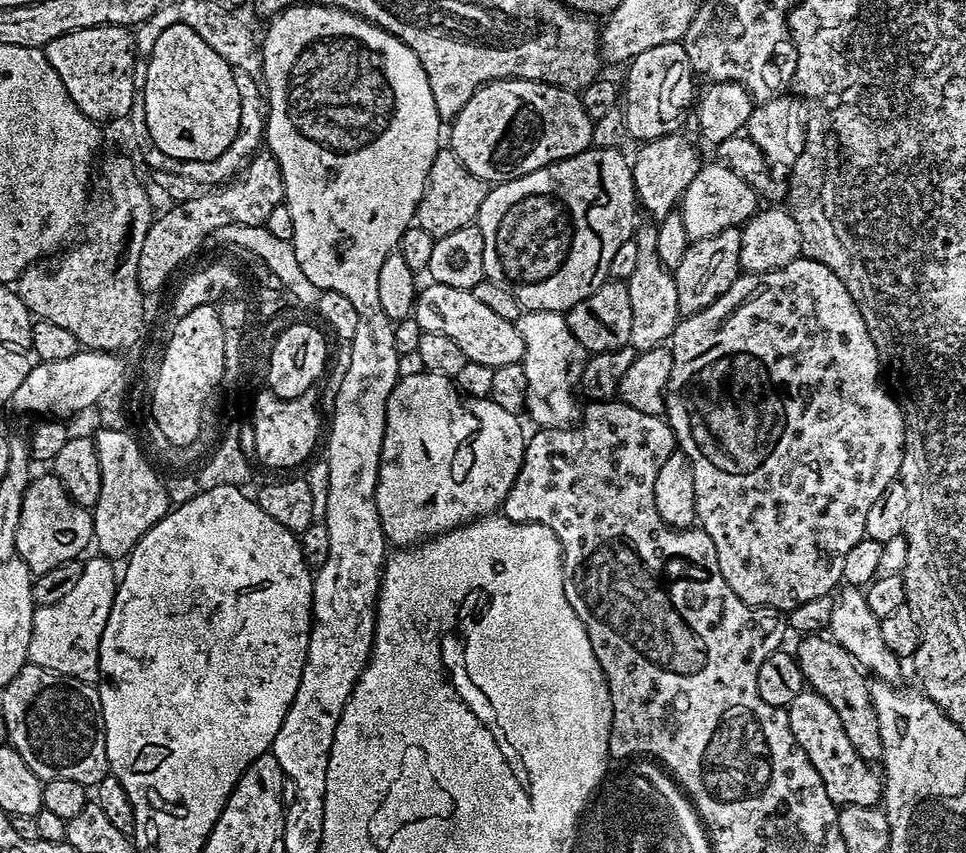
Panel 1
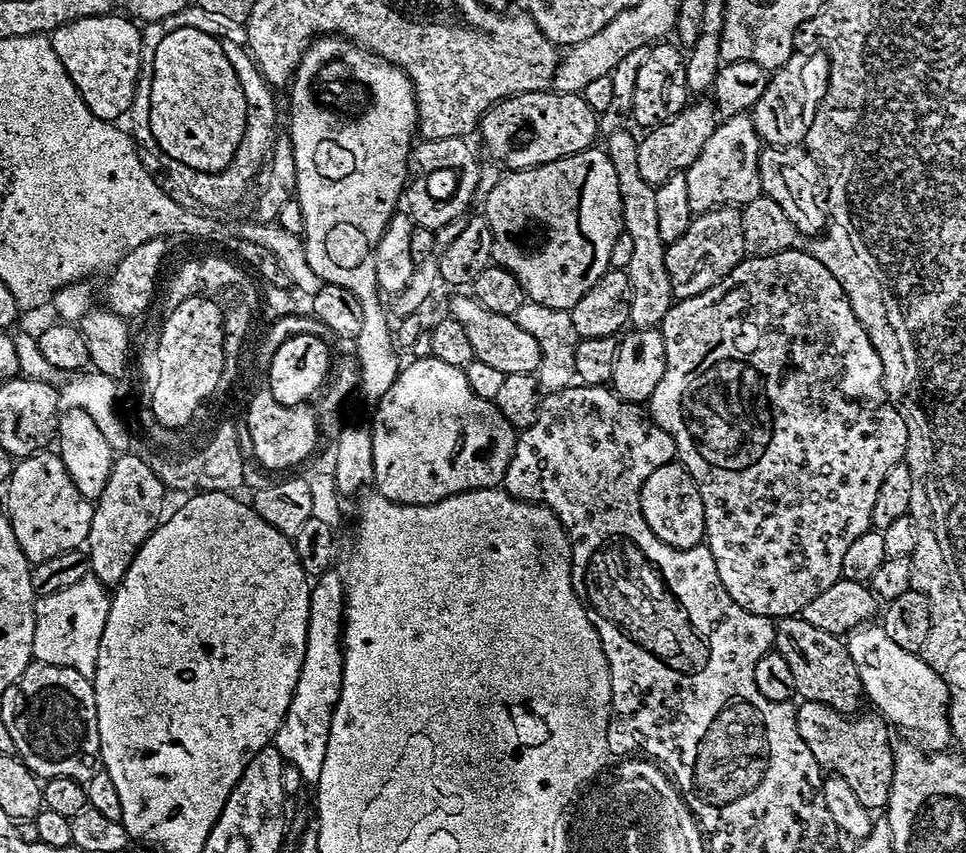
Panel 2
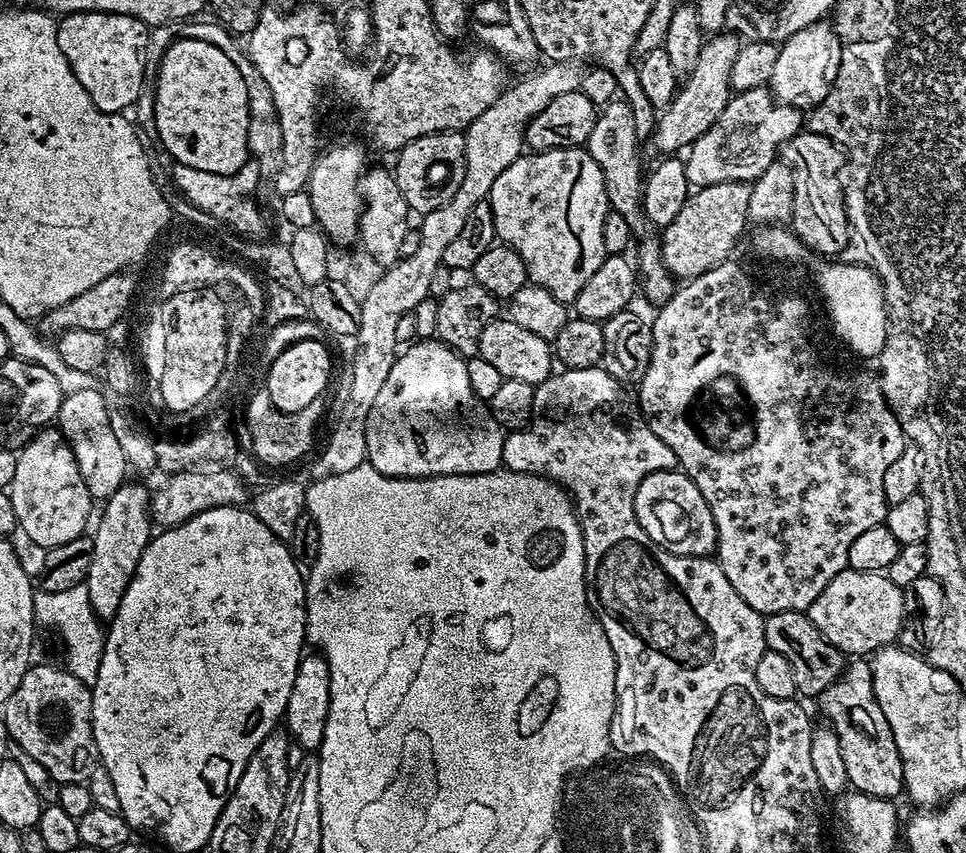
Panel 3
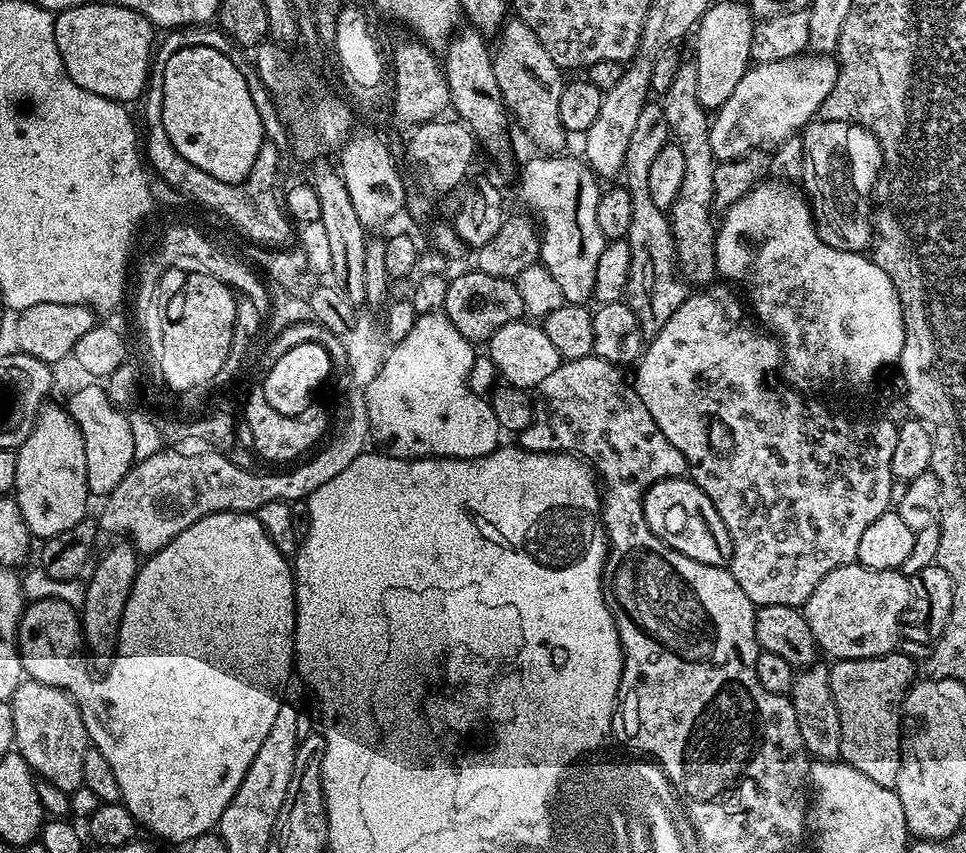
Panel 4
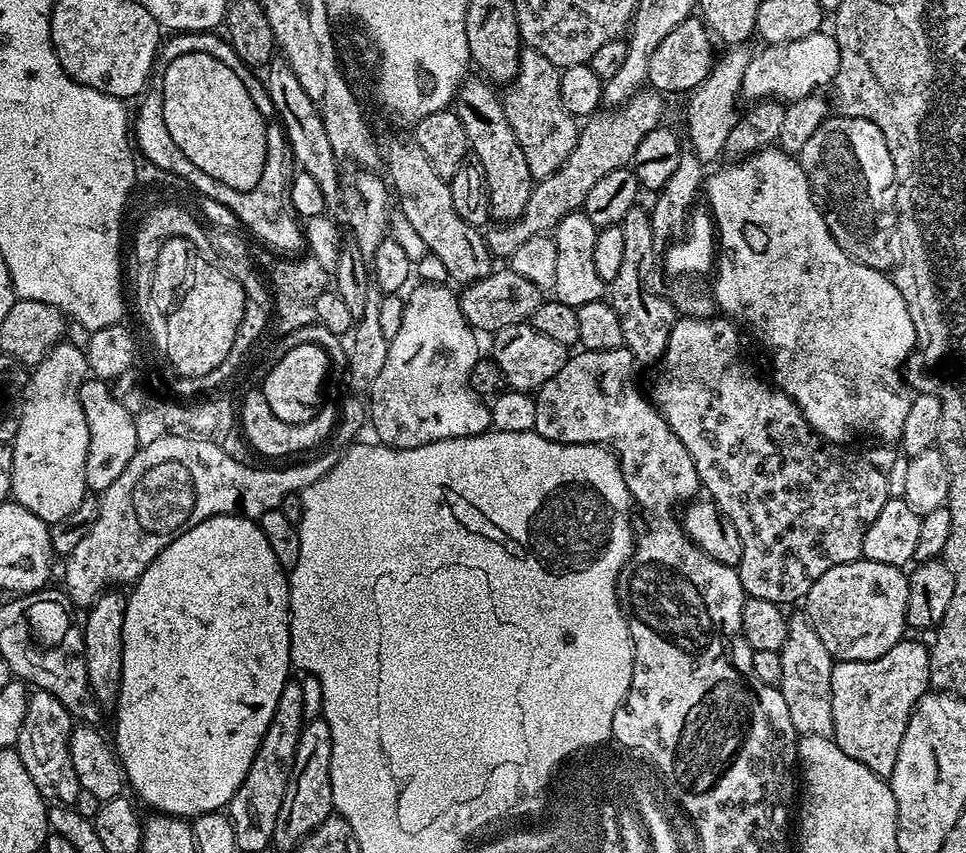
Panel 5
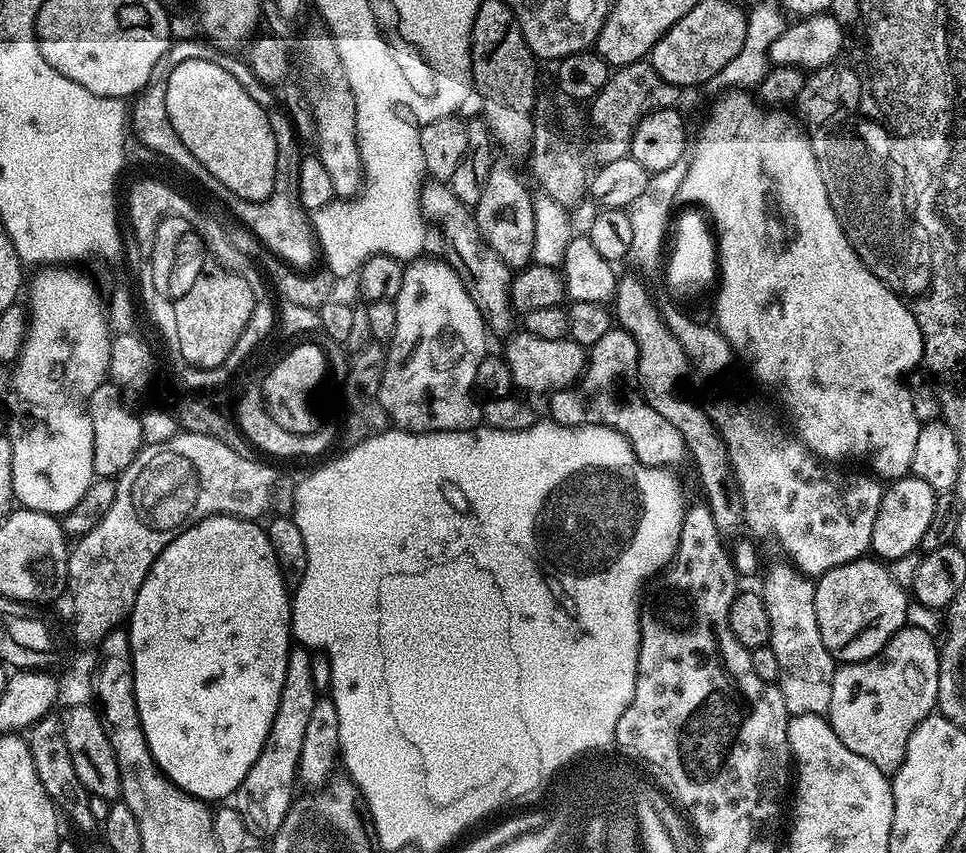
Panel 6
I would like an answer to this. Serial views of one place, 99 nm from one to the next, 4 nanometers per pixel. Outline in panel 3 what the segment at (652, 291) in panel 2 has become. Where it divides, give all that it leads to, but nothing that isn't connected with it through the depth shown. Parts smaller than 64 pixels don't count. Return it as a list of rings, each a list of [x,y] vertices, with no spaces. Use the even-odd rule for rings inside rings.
[[[617,98],[599,109],[586,147],[590,158],[594,158],[602,170],[611,211],[629,218],[639,217],[644,203],[646,176],[643,171],[640,173],[639,144],[642,144],[642,137],[634,134],[634,110],[627,100]]]

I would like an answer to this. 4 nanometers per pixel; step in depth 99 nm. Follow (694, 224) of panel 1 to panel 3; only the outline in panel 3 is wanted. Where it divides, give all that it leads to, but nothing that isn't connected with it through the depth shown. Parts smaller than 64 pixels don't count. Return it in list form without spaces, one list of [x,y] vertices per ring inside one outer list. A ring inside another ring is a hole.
[[[767,87],[735,93],[718,121],[689,147],[685,159],[689,185],[697,188],[726,181],[751,183],[775,163],[780,146],[796,136],[803,124],[803,113],[791,105],[776,106],[775,97]]]

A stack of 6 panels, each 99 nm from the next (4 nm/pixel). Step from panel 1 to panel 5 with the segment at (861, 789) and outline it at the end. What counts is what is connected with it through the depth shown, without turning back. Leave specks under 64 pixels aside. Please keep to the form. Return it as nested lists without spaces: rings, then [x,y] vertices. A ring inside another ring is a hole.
[[[901,638],[873,660],[841,660],[832,665],[832,736],[854,762],[862,762],[881,778],[891,777],[912,712],[930,688],[929,645],[908,639]]]

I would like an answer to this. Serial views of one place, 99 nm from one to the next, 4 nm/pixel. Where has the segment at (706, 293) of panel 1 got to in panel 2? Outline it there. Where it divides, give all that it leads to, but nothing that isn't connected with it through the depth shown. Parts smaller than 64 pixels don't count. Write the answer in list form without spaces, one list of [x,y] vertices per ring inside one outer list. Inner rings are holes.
[[[736,206],[712,208],[693,215],[690,226],[682,238],[678,238],[664,249],[666,254],[666,274],[670,274],[672,294],[676,300],[694,298],[702,290],[710,290],[734,266],[745,259],[744,231],[742,230],[742,211]]]

